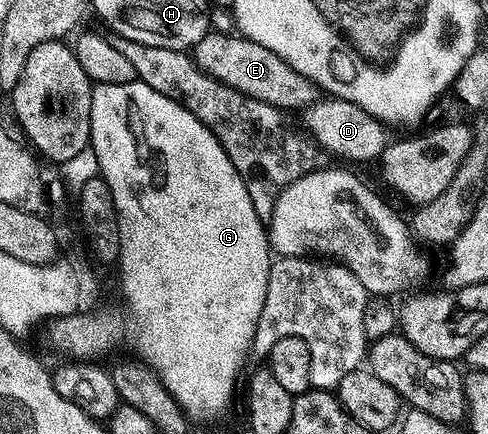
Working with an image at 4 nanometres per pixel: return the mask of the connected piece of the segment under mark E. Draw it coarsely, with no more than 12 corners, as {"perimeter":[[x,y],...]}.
{"perimeter":[[210,31],[194,47],[210,76],[288,113],[321,98],[274,51]]}

